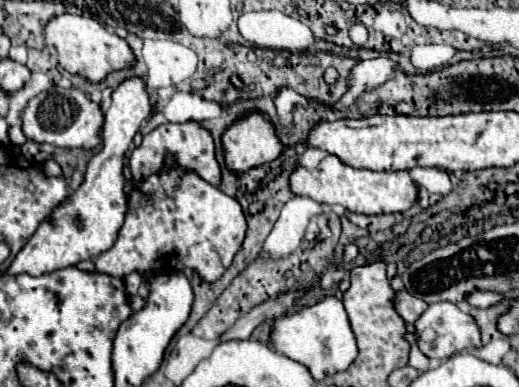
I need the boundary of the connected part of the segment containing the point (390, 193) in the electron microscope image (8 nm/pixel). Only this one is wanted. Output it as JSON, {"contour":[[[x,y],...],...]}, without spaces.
{"contour":[[[325,156],[317,168],[307,170],[303,166],[295,168],[291,174],[291,192],[295,196],[307,196],[319,204],[339,204],[351,212],[359,214],[391,214],[405,212],[417,200],[417,184],[411,180],[409,172],[375,172],[363,168],[345,166],[337,156]]]}

